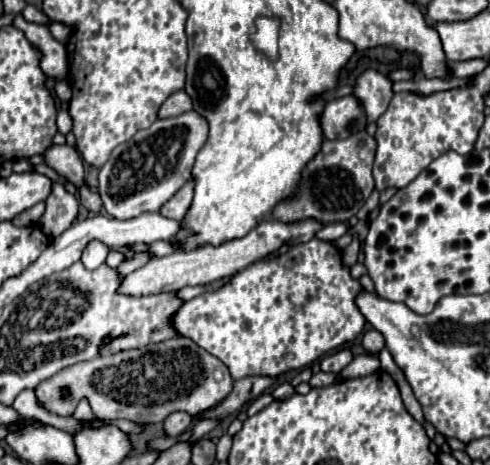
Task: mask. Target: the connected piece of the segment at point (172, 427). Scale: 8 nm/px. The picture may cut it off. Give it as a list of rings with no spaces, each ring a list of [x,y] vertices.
[[[175,411],[173,415],[169,415],[165,419],[165,435],[169,435],[169,437],[181,435],[183,431],[187,431],[191,427],[191,421],[193,421],[193,417],[189,413]]]

